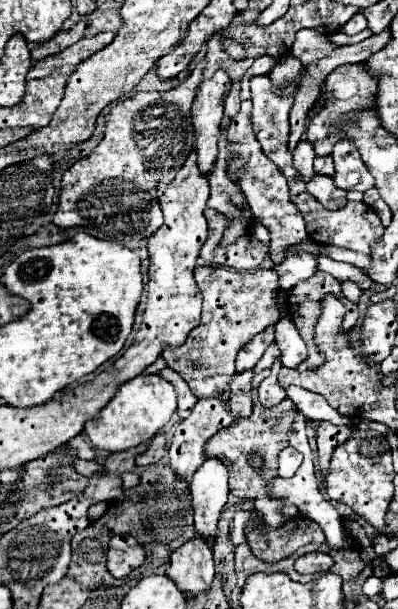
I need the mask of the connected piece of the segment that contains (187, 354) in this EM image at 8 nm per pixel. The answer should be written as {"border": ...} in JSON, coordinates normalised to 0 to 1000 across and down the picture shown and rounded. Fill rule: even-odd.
{"border":[[[508,435],[487,442],[487,458],[508,481],[508,527],[482,540],[452,570],[417,570],[407,586],[477,632],[492,652],[573,655],[573,626],[588,616],[593,580],[653,544],[704,524],[693,501],[698,452],[673,442],[588,445],[568,438]]]}

